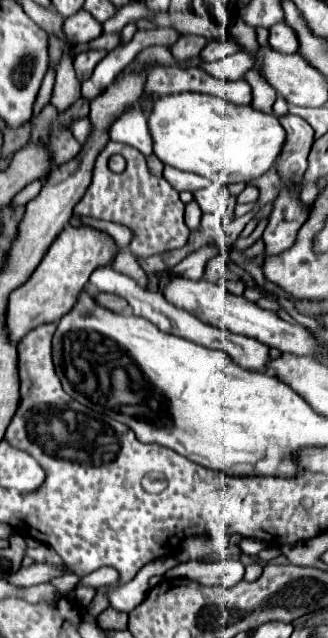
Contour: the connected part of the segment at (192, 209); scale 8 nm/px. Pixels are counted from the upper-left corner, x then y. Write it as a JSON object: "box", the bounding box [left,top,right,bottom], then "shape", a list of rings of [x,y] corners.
{"box":[186,201,200,231],"shape":[[[190,201],[186,205],[186,225],[190,231],[198,231],[200,229],[200,207],[196,201]]]}

